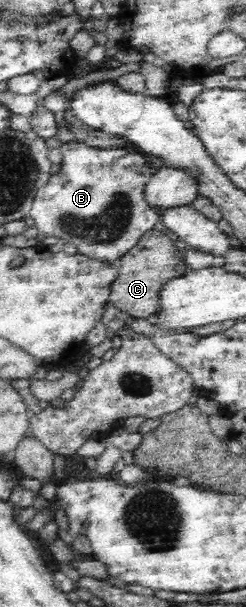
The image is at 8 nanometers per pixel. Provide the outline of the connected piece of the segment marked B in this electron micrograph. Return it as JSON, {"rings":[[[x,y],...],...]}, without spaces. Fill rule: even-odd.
{"rings":[[[78,139],[68,143],[62,142],[58,149],[62,155],[61,169],[52,175],[45,187],[38,190],[31,207],[30,217],[34,219],[34,225],[40,235],[58,237],[64,244],[76,245],[77,253],[83,257],[113,265],[161,219],[161,215],[158,215],[158,212],[144,199],[143,191],[154,173],[148,156],[140,151],[128,151],[133,149],[132,147],[90,147],[89,144],[82,143]]]}

